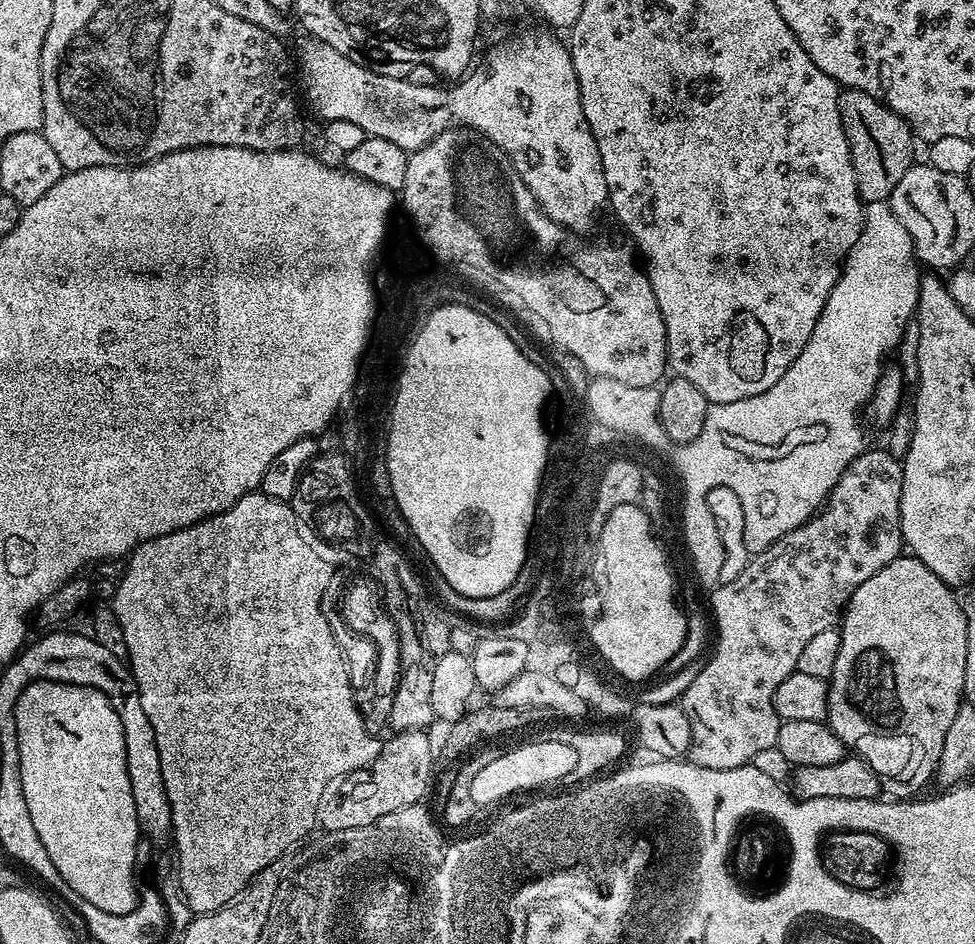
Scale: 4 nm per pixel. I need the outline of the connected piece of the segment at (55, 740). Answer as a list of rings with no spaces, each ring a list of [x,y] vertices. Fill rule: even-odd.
[[[36,682],[28,684],[16,703],[16,733],[24,773],[22,794],[28,799],[26,810],[30,810],[30,822],[34,822],[34,830],[38,830],[51,862],[71,890],[109,914],[129,914],[137,904],[135,848],[142,833],[126,770],[126,745],[119,715],[112,702],[98,690],[57,684],[51,689],[56,729],[50,730],[47,690]],[[100,868],[116,868],[116,900],[100,900]]]

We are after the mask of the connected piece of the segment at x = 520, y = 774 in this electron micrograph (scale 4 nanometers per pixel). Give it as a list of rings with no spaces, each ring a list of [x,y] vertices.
[[[562,742],[524,743],[516,748],[508,748],[495,758],[474,777],[471,783],[471,797],[479,806],[496,804],[515,792],[528,792],[531,788],[540,788],[543,784],[552,784],[563,776],[571,777],[575,770],[576,754],[570,745]]]

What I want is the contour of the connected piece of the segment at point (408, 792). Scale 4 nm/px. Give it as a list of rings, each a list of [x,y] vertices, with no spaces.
[[[413,730],[389,735],[389,740],[385,739],[380,745],[378,758],[374,758],[363,775],[356,778],[361,780],[353,779],[344,800],[333,806],[333,816],[324,814],[319,817],[319,827],[324,827],[325,833],[371,828],[376,825],[378,818],[382,818],[382,814],[391,814],[394,810],[402,810],[402,806],[421,803],[434,784],[434,744],[432,748],[428,734],[424,730]]]

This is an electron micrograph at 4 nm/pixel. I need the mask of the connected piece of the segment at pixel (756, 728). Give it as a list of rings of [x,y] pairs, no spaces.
[[[883,447],[876,448],[873,452],[871,450],[861,452],[858,458],[854,458],[854,462],[850,462],[850,466],[846,466],[846,470],[838,478],[832,492],[829,493],[826,503],[812,519],[807,520],[802,526],[790,530],[790,534],[778,538],[778,542],[766,546],[766,550],[755,553],[749,559],[752,561],[733,580],[726,581],[727,579],[725,579],[711,589],[711,592],[713,591],[712,616],[716,619],[716,653],[709,660],[707,658],[703,661],[701,673],[698,674],[694,682],[690,683],[689,688],[682,695],[682,707],[687,712],[688,721],[692,727],[691,763],[703,768],[713,768],[714,770],[742,768],[751,765],[754,754],[759,754],[761,750],[770,750],[776,747],[776,739],[782,721],[779,714],[774,710],[774,702],[772,701],[774,690],[778,690],[778,686],[782,686],[782,682],[786,682],[788,675],[796,671],[798,654],[802,654],[802,650],[809,644],[810,638],[814,638],[814,634],[818,634],[818,630],[837,627],[844,609],[848,607],[848,599],[852,597],[854,590],[858,590],[858,586],[862,586],[862,582],[866,582],[866,578],[874,578],[874,574],[878,574],[878,570],[882,570],[882,566],[886,566],[891,560],[901,555],[900,499],[902,498],[903,473],[903,463]]]

